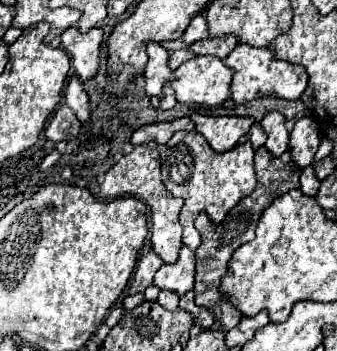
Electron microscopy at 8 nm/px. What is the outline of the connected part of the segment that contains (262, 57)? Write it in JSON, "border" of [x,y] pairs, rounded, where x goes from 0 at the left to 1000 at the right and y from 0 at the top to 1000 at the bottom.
{"border":[[[706,123],[694,134],[694,145],[665,168],[665,179],[700,202],[682,259],[688,259],[688,282],[706,299],[730,293],[742,282],[760,282],[760,276],[789,276],[789,271],[819,271],[819,276],[843,276],[843,282],[884,282],[914,242],[908,197],[878,179],[825,174],[801,134],[748,134],[748,128]]]}

